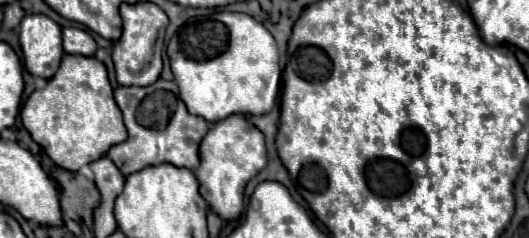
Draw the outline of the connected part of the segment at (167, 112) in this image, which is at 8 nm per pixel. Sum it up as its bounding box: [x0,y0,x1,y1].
[107,81,209,175]

